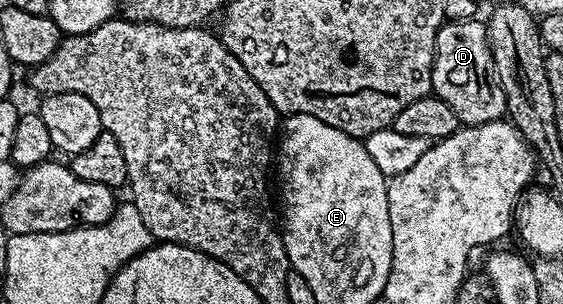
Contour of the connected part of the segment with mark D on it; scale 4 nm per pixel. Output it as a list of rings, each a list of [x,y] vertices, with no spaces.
[[[480,18],[449,20],[438,30],[432,63],[432,91],[460,119],[461,125],[485,124],[506,116],[506,94],[496,76],[495,62],[488,46],[488,30]]]

